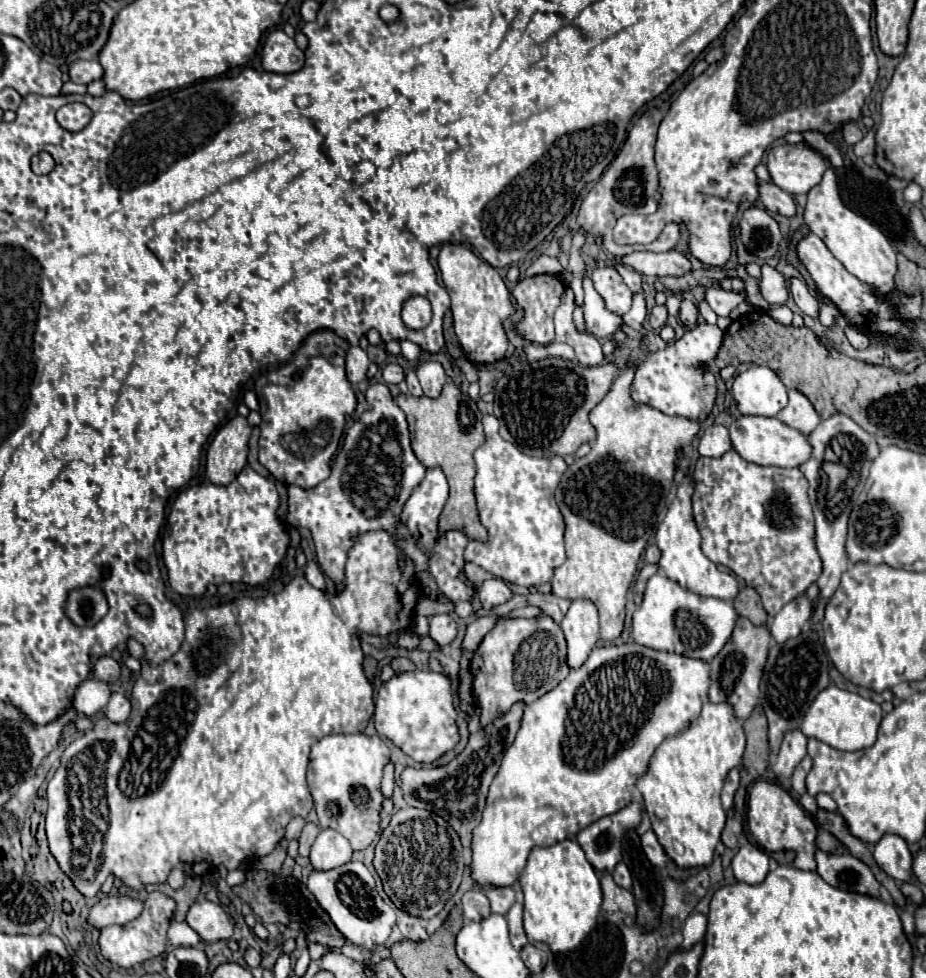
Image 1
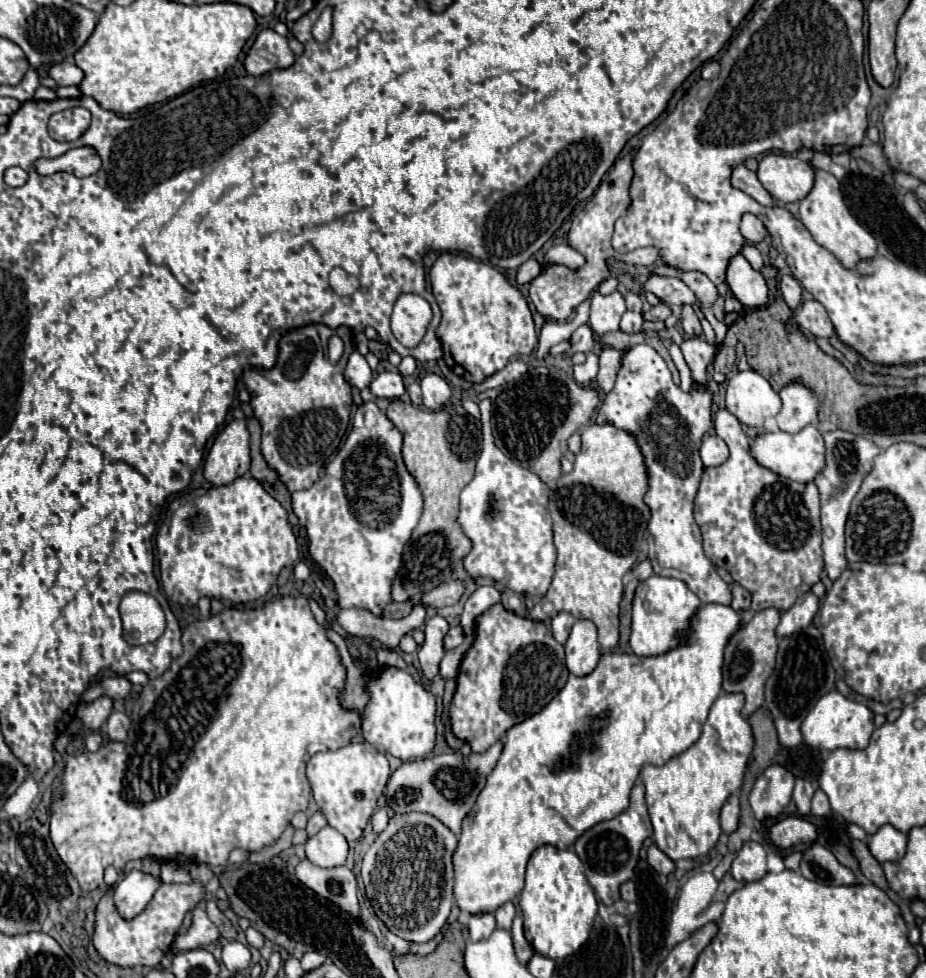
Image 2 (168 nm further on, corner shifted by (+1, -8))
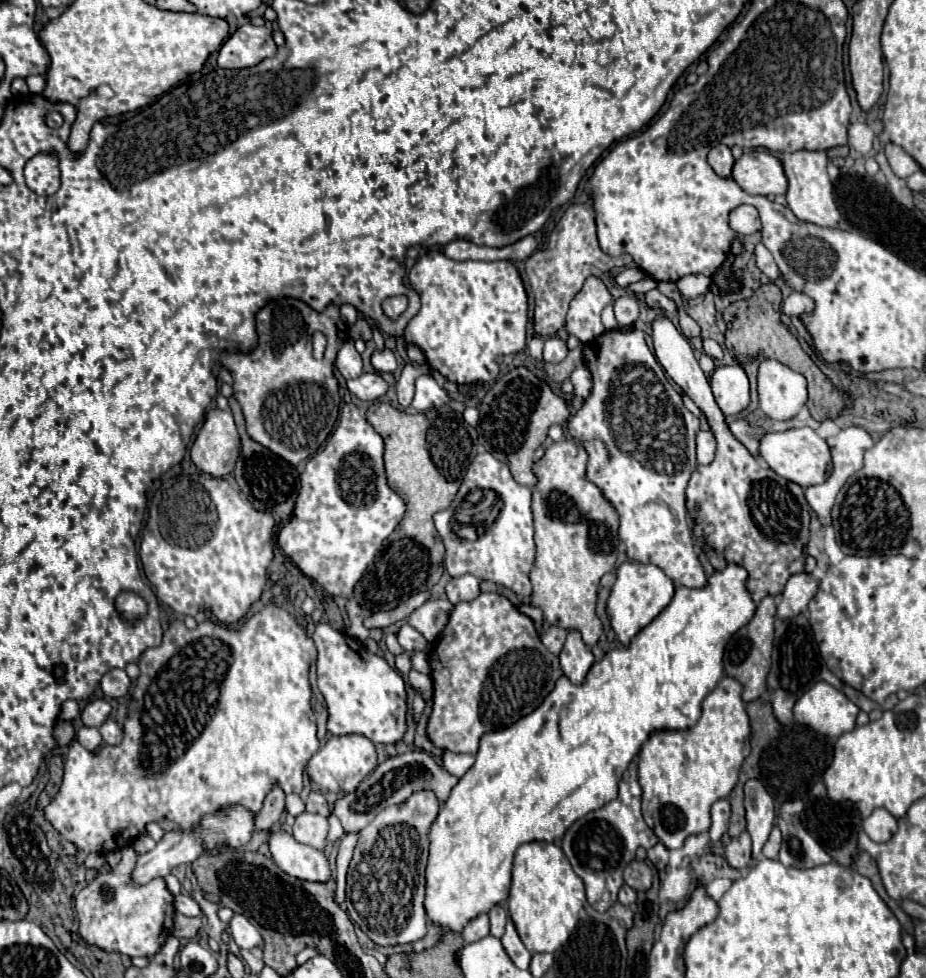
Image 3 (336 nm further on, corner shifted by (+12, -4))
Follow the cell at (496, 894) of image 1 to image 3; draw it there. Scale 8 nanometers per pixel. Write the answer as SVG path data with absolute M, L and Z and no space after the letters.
M497 905L489 911L489 919L491 919L491 935L493 937L501 937L505 931L505 923L507 923L507 913Z

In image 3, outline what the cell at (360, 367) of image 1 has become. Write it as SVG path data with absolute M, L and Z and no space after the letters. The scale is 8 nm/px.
M345 341L345 345L341 347L341 351L337 353L337 369L341 371L341 375L345 379L351 379L351 377L359 377L363 373L363 361L361 361L361 355L357 353L353 341Z

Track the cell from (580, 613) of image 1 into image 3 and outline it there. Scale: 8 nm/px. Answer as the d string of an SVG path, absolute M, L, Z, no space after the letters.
M579 631L567 633L567 641L559 659L563 673L567 679L571 679L571 683L585 683L585 675L589 667L595 663L595 657L589 651L589 647L583 643Z

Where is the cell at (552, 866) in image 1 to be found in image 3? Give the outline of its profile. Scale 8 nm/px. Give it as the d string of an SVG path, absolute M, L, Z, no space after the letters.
M531 841L517 849L513 863L513 885L509 895L509 915L517 927L521 941L531 953L555 953L561 945L565 945L577 927L583 903L583 881L579 875L575 875L559 845Z

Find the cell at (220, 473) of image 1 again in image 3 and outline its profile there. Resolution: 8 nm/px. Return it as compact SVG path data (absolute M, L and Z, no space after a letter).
M211 409L191 445L193 463L213 477L227 477L239 453L241 441L231 411Z

